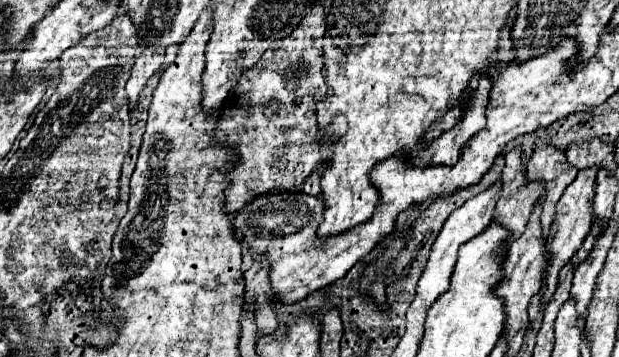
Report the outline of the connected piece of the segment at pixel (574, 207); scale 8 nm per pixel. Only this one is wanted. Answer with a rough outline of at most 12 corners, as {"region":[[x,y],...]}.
{"region":[[583,169],[557,203],[543,309],[561,267],[593,225],[597,169]]}

